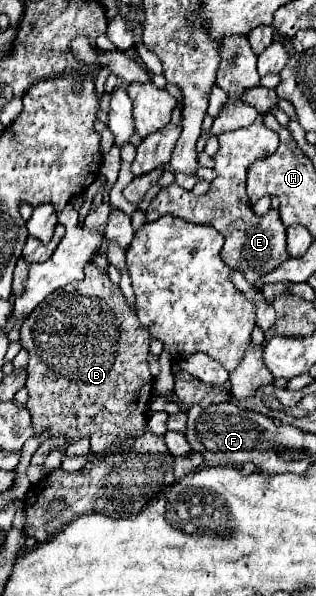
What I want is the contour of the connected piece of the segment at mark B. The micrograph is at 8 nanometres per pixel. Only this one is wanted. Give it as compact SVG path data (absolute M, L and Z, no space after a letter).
M95 265L85 267L83 281L51 293L51 297L47 297L47 301L43 301L43 305L39 305L39 309L35 309L21 325L21 345L29 351L29 377L25 385L29 393L27 409L31 411L37 435L51 431L51 435L67 437L71 443L89 437L93 455L101 457L103 453L111 453L115 443L129 443L135 435L141 435L147 427L153 391L153 377L147 365L149 339L151 335L139 323L137 313L127 307L119 287Z

